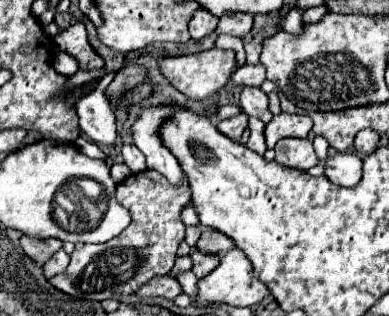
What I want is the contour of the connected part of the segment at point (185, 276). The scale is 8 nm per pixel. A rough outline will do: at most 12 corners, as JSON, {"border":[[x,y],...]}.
{"border":[[190,271],[175,277],[189,296],[197,295],[197,280]]}

